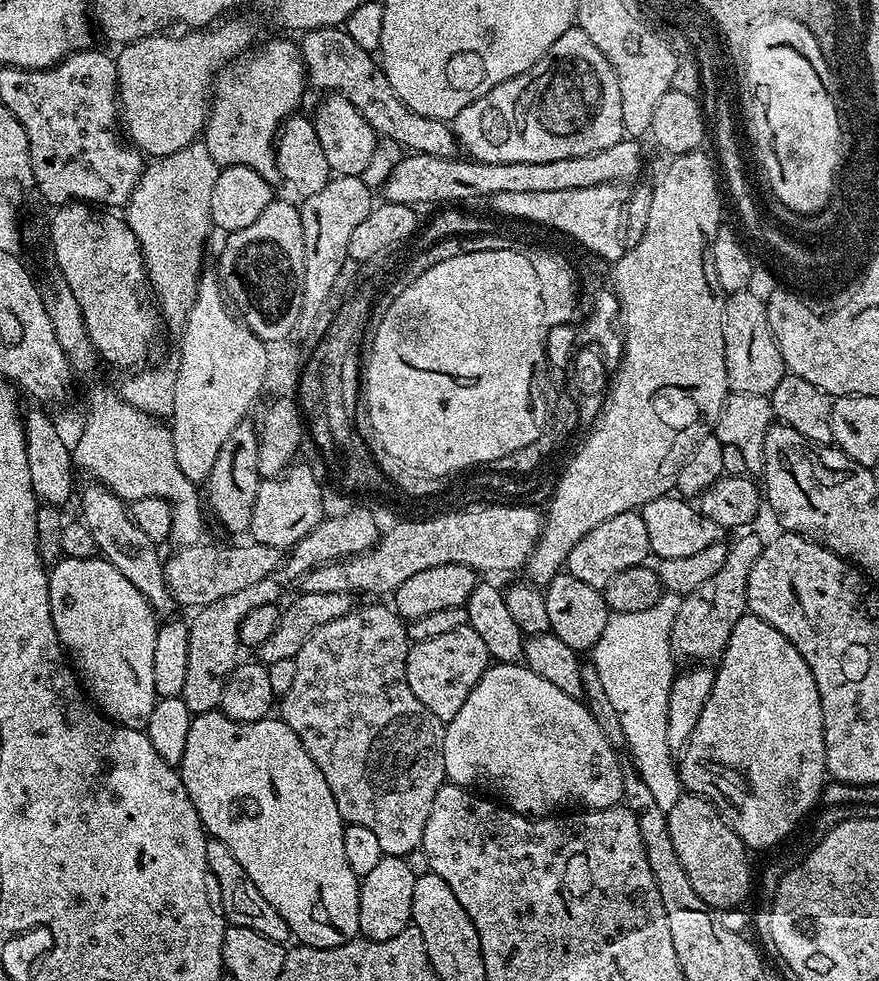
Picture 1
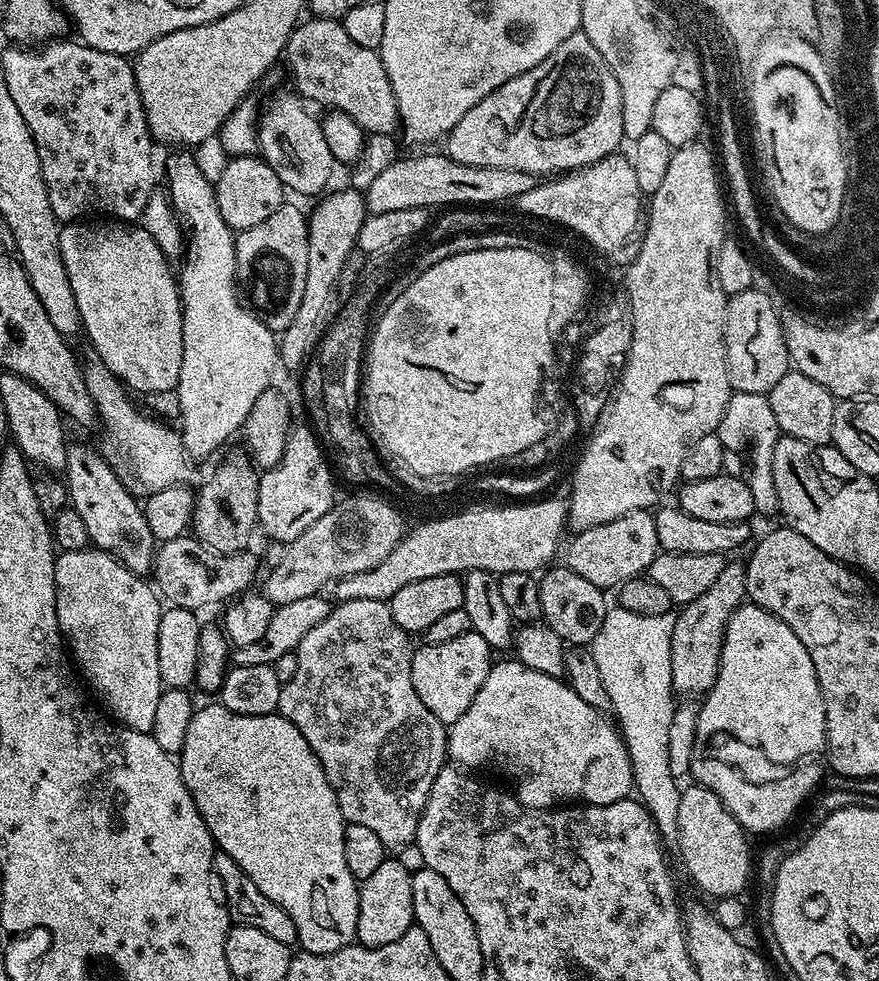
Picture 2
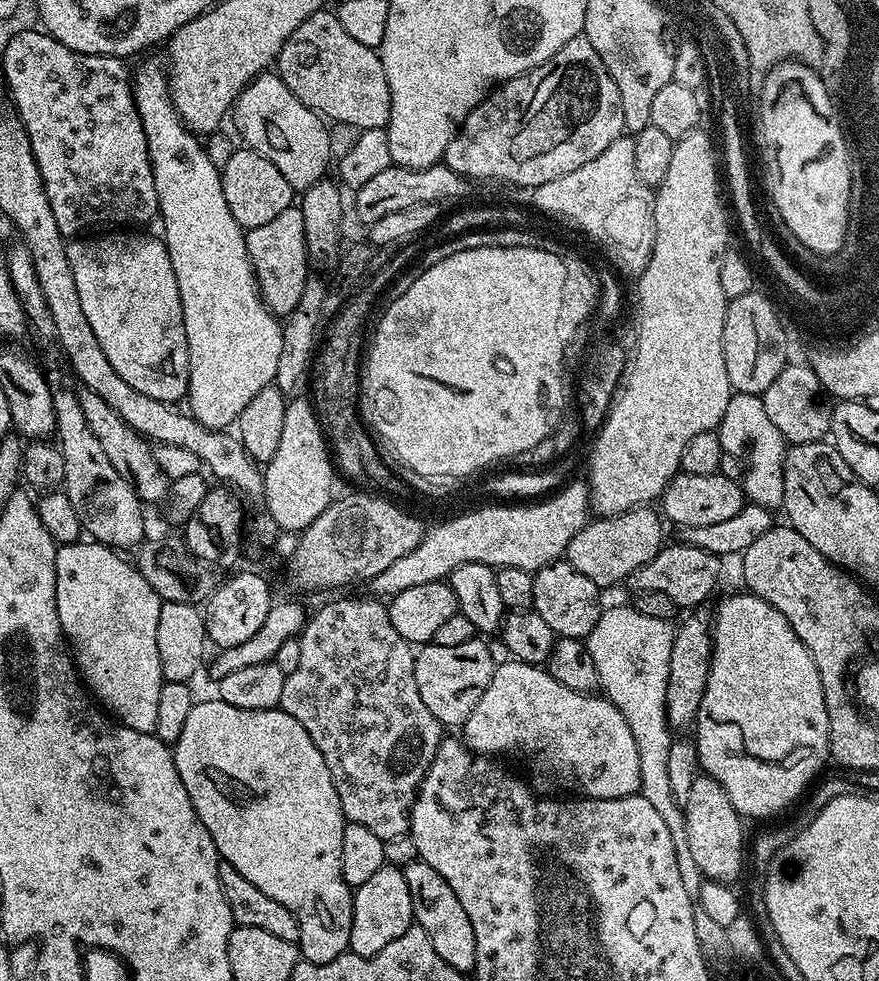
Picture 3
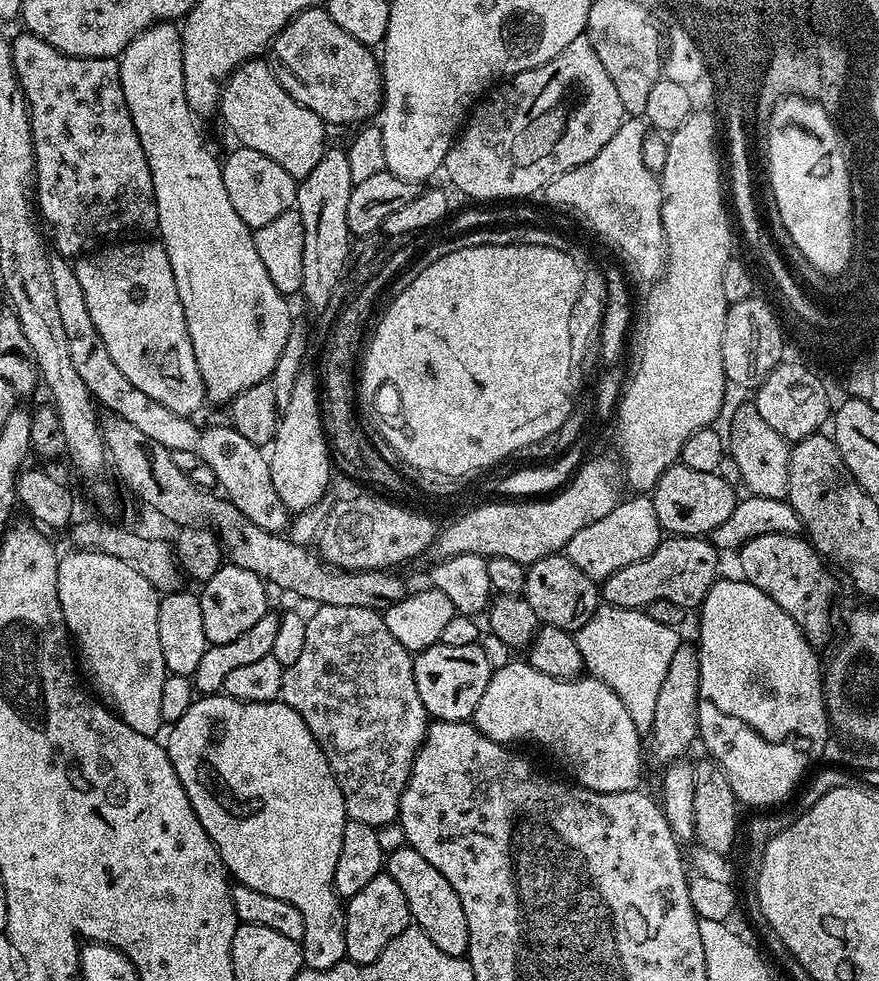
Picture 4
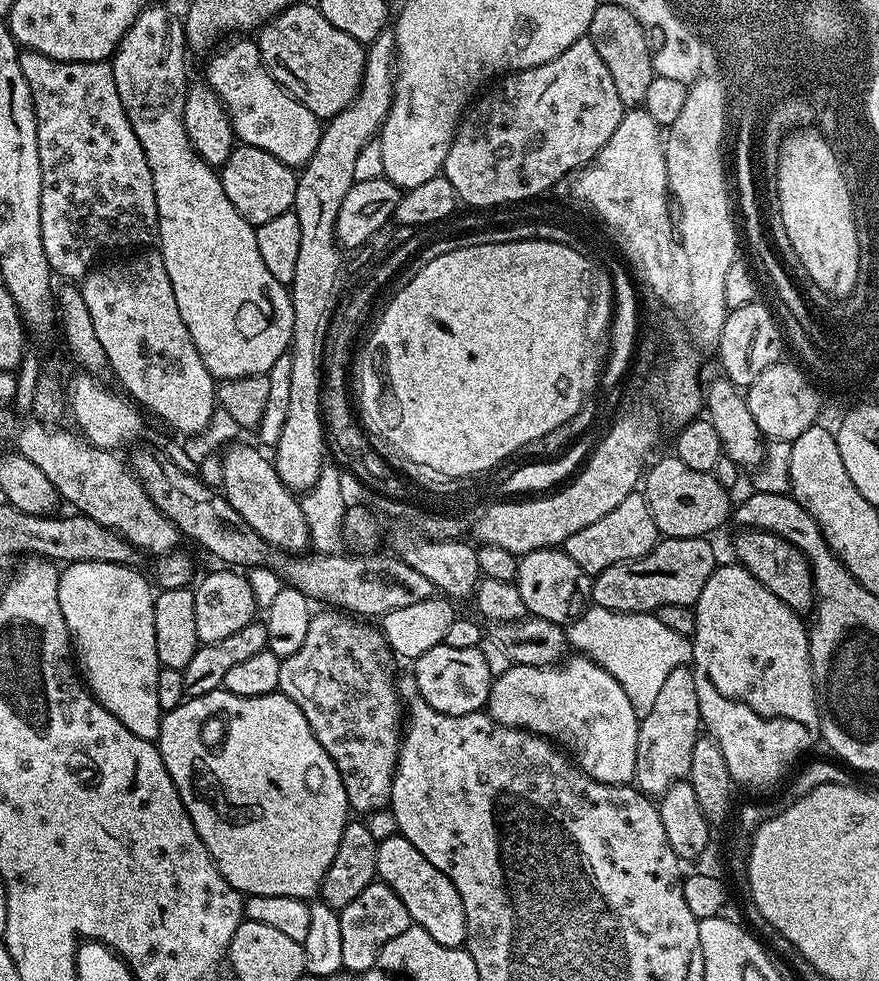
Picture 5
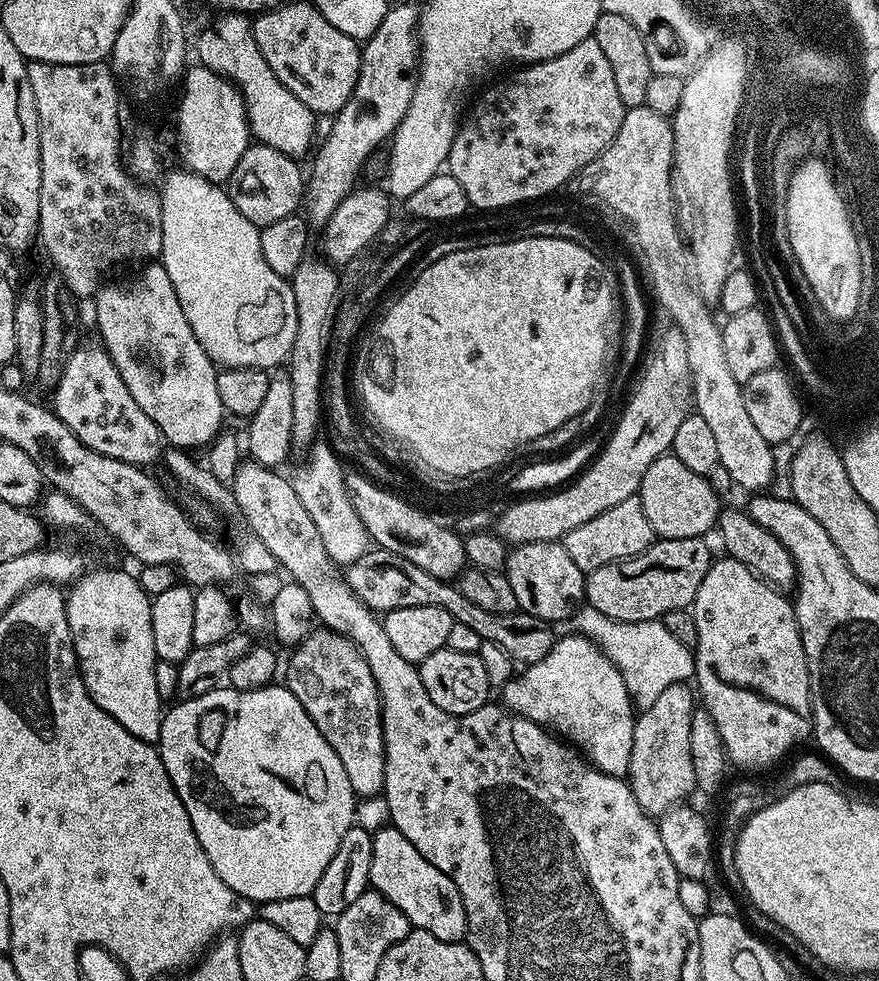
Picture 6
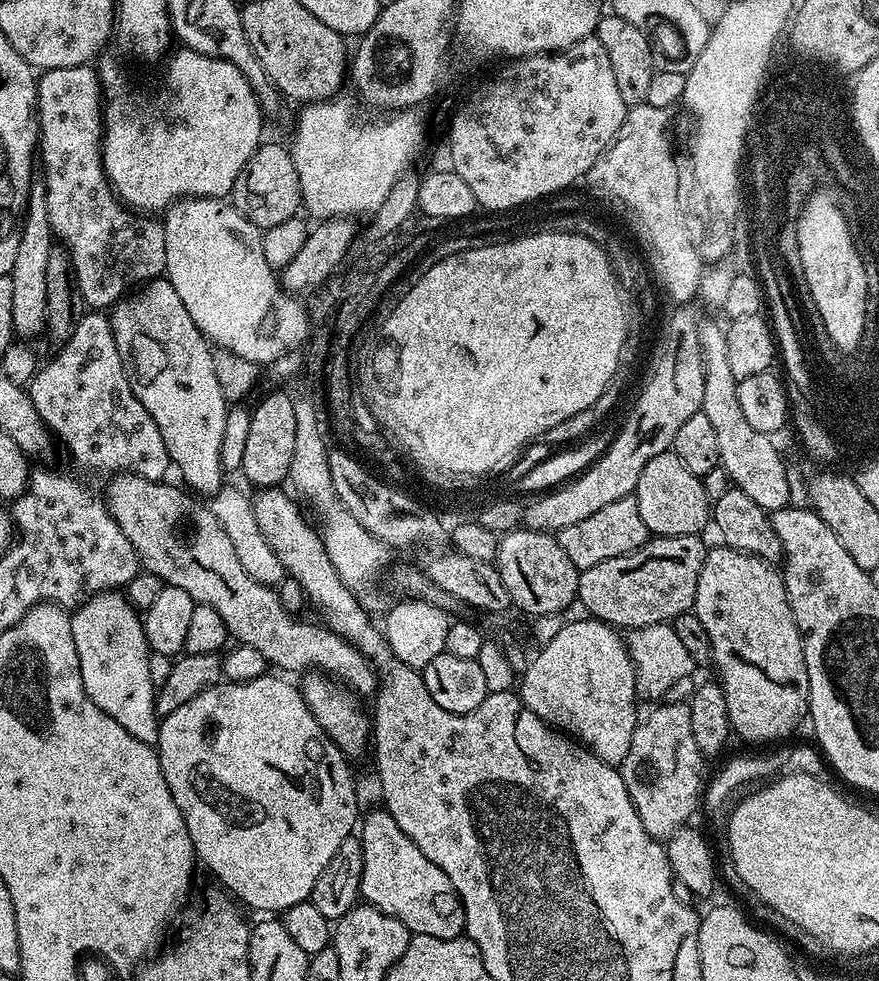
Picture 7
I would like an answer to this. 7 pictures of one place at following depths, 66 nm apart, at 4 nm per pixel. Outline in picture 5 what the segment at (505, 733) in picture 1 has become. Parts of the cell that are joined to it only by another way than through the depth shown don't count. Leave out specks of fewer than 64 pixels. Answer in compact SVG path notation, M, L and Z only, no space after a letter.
M587 658L575 659L576 660L569 659L563 666L553 666L550 668L535 668L534 666L522 666L521 664L512 664L508 666L508 669L506 669L501 676L499 673L492 681L492 689L488 695L488 703L486 705L487 715L491 716L498 724L504 724L508 728L523 728L524 731L530 732L534 736L542 736L545 740L559 746L569 757L571 757L577 768L581 768L587 776L594 778L598 782L602 782L603 784L631 785L636 778L638 730L640 729L640 721L634 710L634 706L630 706L630 698L626 698L626 690L622 690L622 686L618 686L618 682L614 677L610 674L606 674L606 670L602 670L598 667L593 660Z

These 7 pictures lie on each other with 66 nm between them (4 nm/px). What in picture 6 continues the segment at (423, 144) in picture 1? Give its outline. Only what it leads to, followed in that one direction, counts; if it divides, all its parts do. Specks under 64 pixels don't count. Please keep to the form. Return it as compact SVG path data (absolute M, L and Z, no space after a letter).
M281 3L278 8L259 13L251 25L252 36L258 50L262 50L262 58L266 58L266 66L274 70L278 82L282 82L298 102L321 117L331 117L346 106L358 80L362 48L357 40L330 26L315 3Z

